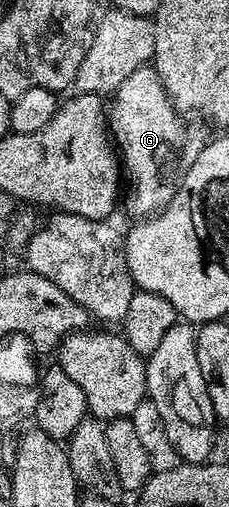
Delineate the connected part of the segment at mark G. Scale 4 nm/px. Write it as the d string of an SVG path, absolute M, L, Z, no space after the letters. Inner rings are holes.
M146 65L131 73L112 99L113 107L111 103L107 111L107 126L127 176L123 207L134 215L134 220L140 221L156 215L172 201L199 147L189 143L189 131L181 120L184 119L182 112L169 100L152 66Z

